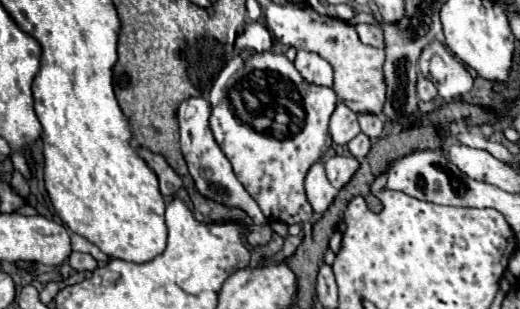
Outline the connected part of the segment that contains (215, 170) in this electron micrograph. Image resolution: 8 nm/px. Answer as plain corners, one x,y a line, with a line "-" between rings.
190,97
186,101
182,101
180,109
178,109
178,125
180,125
180,143
182,143
182,155
188,163
188,171
196,181
198,191
212,201
218,201
222,205
228,207
240,207
246,211
246,215
256,223
256,225
264,225
268,219
264,217
264,213
260,211
258,203
246,193
246,189
242,187
242,183
236,179
230,161
226,159
226,155
222,153
222,149
218,147
212,129
210,129
210,111
212,105
208,99
204,97

